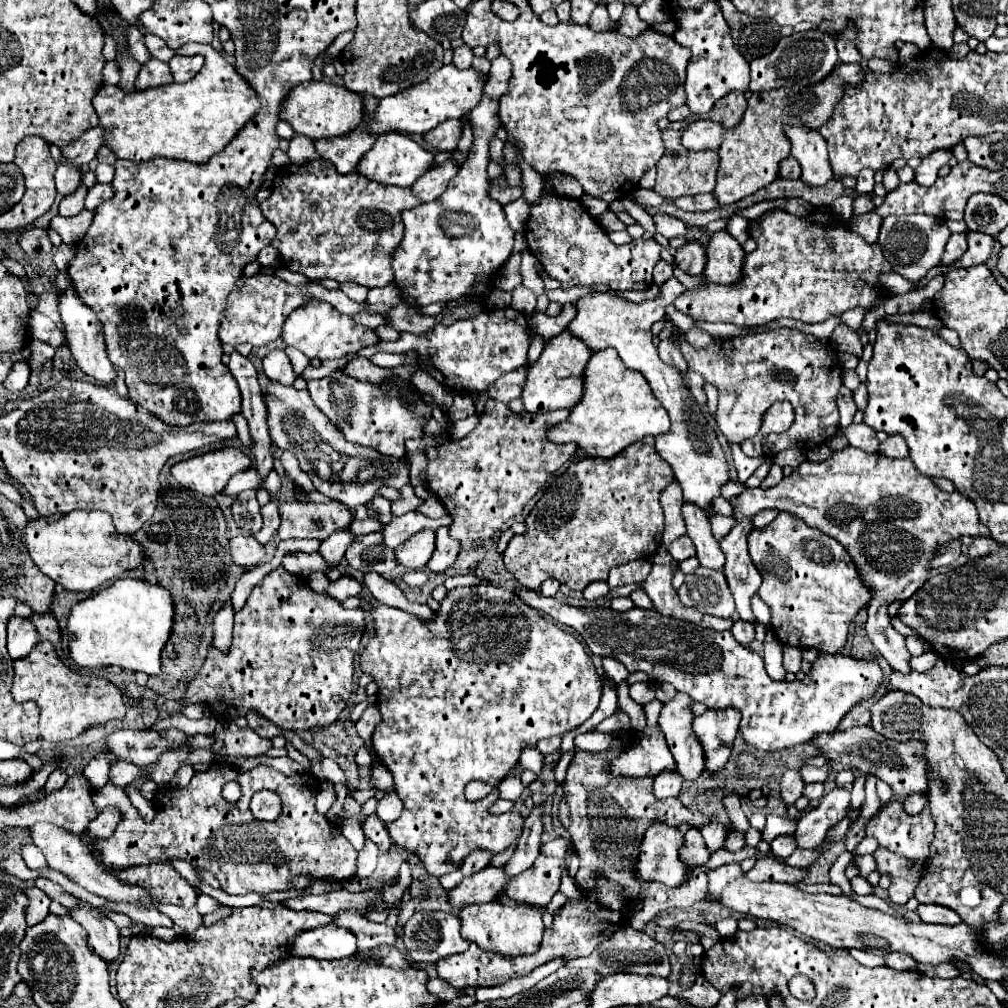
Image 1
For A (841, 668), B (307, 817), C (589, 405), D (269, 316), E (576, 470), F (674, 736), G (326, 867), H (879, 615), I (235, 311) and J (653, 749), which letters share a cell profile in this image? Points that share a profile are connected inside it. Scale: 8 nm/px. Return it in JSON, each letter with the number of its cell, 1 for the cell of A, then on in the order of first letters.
{"A":1,"B":2,"C":3,"D":4,"E":5,"F":6,"G":2,"H":7,"I":4,"J":8}

